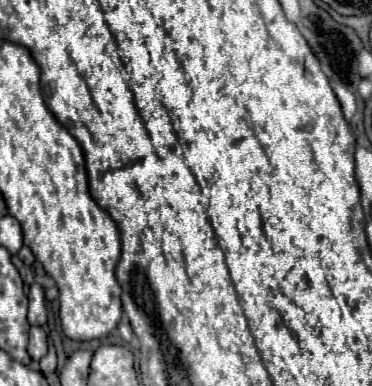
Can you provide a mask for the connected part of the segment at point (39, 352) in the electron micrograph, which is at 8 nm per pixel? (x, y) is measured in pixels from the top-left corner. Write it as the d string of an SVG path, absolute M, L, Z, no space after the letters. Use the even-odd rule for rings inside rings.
M30 327L30 343L28 353L34 361L40 361L48 353L48 339L42 327Z

